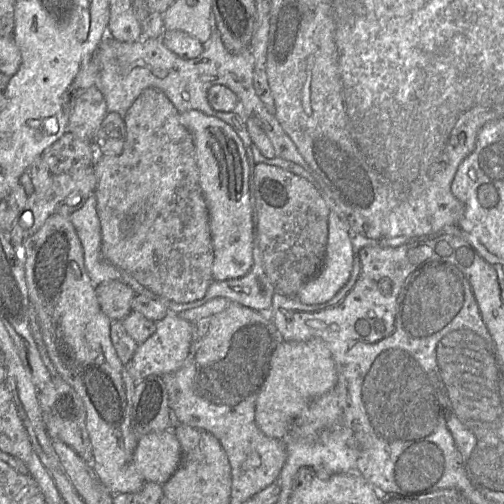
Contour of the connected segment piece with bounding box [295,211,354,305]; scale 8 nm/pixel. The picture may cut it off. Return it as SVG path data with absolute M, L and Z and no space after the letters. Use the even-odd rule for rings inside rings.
M334 211L328 219L328 241L325 256L320 270L309 279L298 291L295 298L302 304L322 304L333 298L350 278L354 261L351 242L351 231L346 223Z

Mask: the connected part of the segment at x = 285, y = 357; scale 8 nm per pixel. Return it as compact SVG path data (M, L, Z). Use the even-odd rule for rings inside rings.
M323 340L282 341L273 353L269 375L256 400L255 418L259 429L267 437L286 440L294 420L314 399L334 389L336 381L336 366Z

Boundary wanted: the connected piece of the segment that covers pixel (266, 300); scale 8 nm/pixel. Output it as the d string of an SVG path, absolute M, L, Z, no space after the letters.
M254 206L252 212L252 220L255 226L255 238L253 242L253 264L250 271L240 278L233 278L224 281L217 281L213 280L206 293L205 296L202 298L204 299L204 303L217 297L223 297L231 301L231 303L237 303L244 307L248 307L252 310L257 312L267 312L271 309L272 297L275 292L274 286L268 279L265 269L264 263L262 258L262 252L259 247L258 238L256 236L256 229L257 229L257 214L254 213Z

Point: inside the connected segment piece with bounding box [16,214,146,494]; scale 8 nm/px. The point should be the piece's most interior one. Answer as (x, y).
(77, 333)

